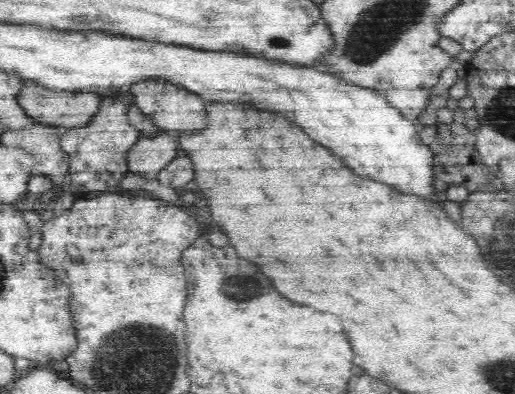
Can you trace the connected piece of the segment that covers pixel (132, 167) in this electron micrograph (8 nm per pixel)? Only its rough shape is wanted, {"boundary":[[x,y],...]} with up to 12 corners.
{"boundary":[[170,131],[141,135],[128,151],[129,171],[157,177],[176,153]]}

